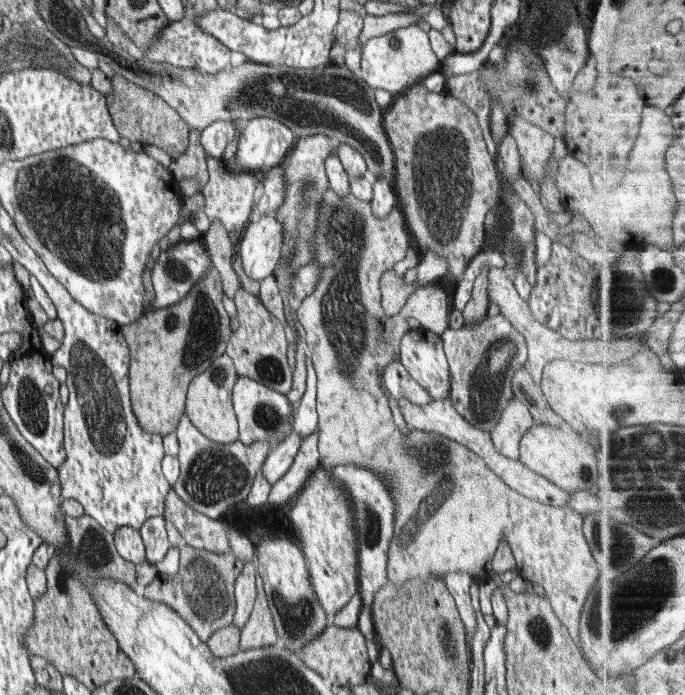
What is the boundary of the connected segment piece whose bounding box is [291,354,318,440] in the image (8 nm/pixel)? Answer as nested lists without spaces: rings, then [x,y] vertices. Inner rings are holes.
[[[306,354],[306,393],[302,395],[291,426],[303,440],[317,429],[317,375],[310,354]]]

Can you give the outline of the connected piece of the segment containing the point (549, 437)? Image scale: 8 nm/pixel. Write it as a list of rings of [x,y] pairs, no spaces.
[[[532,425],[519,439],[518,459],[528,469],[545,477],[558,488],[569,494],[581,490],[594,489],[597,480],[596,458],[588,436],[576,436],[572,432],[564,432],[562,428]]]

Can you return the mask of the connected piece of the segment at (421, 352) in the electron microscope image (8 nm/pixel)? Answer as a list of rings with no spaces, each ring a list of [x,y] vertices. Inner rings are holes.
[[[424,328],[406,331],[400,341],[400,363],[406,368],[410,377],[425,388],[434,401],[448,398],[451,387],[451,375],[440,335]]]

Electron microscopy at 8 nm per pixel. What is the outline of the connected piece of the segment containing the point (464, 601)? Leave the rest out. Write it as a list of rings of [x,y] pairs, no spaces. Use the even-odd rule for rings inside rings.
[[[449,572],[443,578],[446,588],[455,600],[455,605],[459,610],[459,616],[465,624],[467,636],[473,636],[478,623],[476,622],[476,612],[472,606],[472,594],[478,584],[469,575],[469,572]]]

